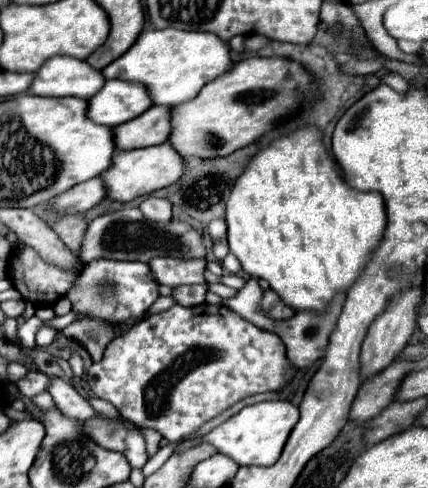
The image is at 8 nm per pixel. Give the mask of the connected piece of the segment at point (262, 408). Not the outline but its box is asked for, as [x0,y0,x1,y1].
[175,400,299,466]

